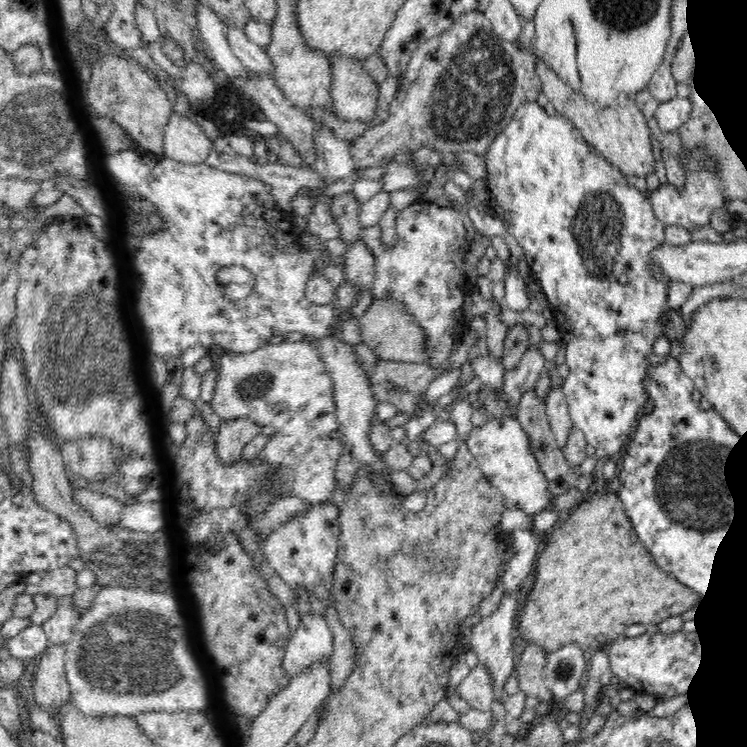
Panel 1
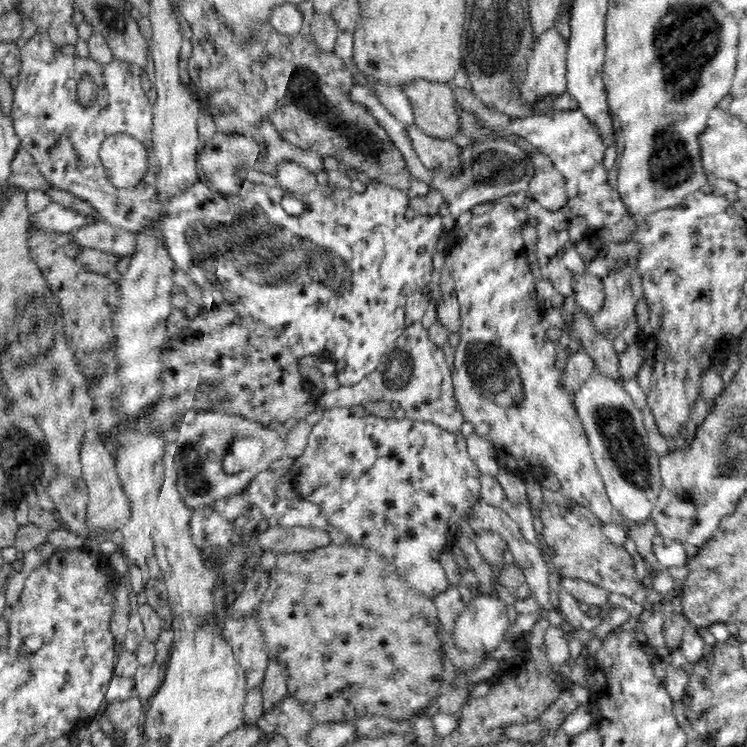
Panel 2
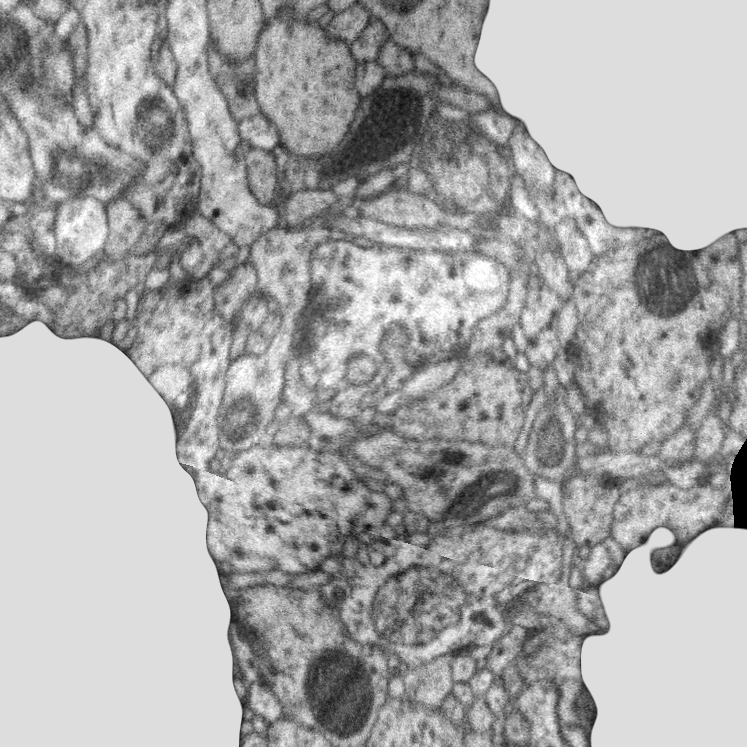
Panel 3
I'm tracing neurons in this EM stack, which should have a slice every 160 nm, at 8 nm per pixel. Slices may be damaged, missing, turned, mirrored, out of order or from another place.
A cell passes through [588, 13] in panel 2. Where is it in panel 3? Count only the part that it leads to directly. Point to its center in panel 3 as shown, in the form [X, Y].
[81, 228]

